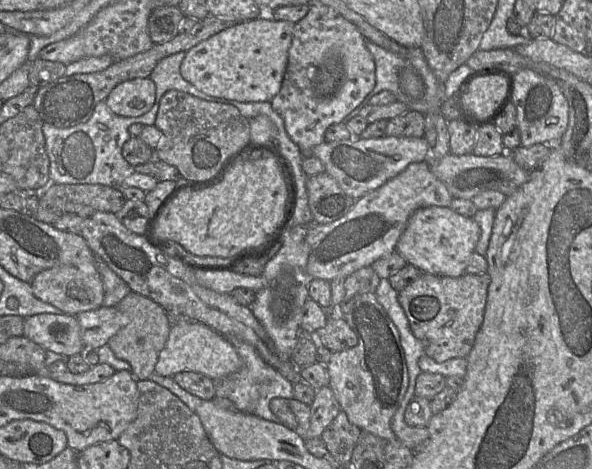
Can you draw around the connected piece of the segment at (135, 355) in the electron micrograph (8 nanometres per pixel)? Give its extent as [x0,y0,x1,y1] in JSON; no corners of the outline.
[107,291,170,380]

